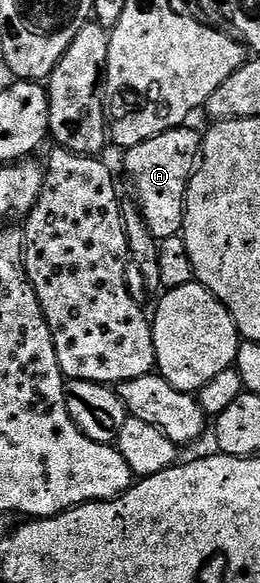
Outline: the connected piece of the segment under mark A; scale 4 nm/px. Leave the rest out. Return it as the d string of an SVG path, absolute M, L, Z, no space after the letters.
M187 129L161 132L161 136L153 136L124 153L127 155L123 158L123 166L135 181L135 190L139 193L139 211L143 213L149 232L160 240L174 238L182 231L187 211L187 185L201 157L200 131Z

